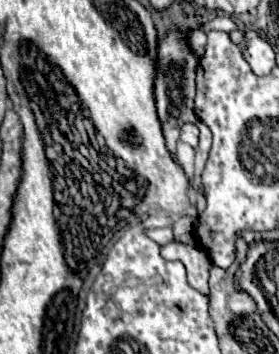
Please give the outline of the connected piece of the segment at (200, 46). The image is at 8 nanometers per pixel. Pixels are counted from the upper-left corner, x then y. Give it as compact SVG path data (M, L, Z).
M192 29L188 33L190 33L190 45L194 45L194 51L198 55L202 55L204 53L204 47L206 47L206 33L200 31L200 29Z

